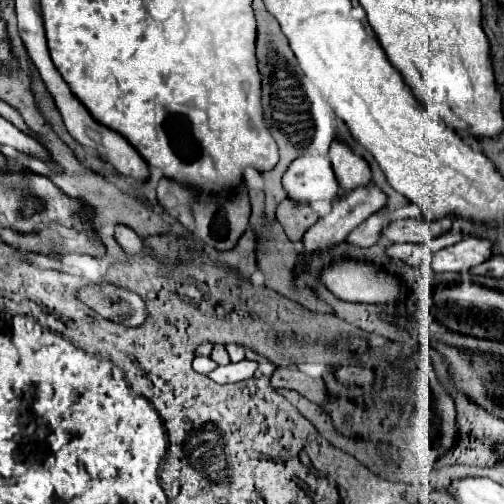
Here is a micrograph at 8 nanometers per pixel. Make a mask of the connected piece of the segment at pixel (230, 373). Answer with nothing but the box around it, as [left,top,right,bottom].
[208,360,258,384]

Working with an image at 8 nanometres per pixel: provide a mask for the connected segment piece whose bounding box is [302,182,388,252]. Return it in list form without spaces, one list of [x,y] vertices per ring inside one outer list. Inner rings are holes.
[[[370,182],[366,186],[358,186],[350,192],[344,192],[342,196],[336,196],[332,200],[332,208],[326,216],[322,216],[306,234],[304,234],[304,252],[314,252],[314,250],[320,250],[320,248],[326,248],[326,246],[332,246],[332,244],[338,244],[342,240],[348,238],[348,234],[358,226],[362,224],[370,214],[374,214],[376,210],[380,210],[382,206],[386,206],[386,200],[388,196],[380,190],[378,184]]]

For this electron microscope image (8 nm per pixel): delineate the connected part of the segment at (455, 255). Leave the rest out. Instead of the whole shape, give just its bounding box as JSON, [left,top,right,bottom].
[432,234,492,272]

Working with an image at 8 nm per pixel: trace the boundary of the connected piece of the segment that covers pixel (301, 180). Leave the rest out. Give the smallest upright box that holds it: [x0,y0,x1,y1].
[282,154,340,202]

